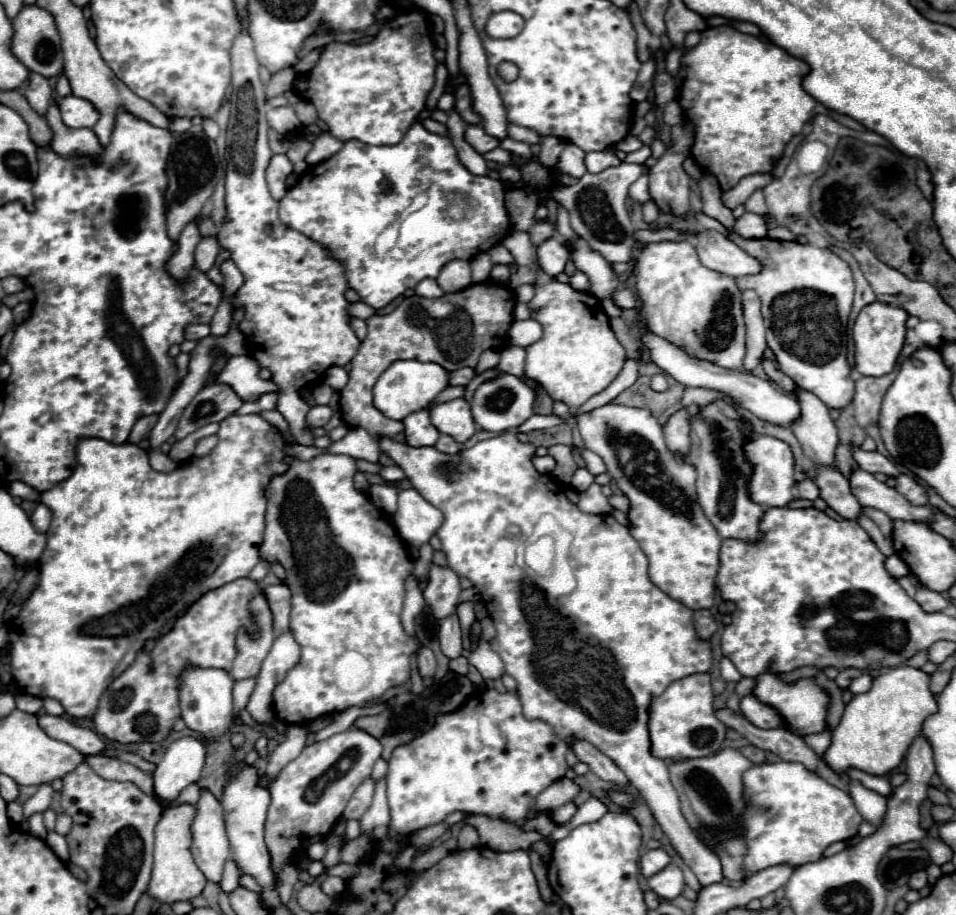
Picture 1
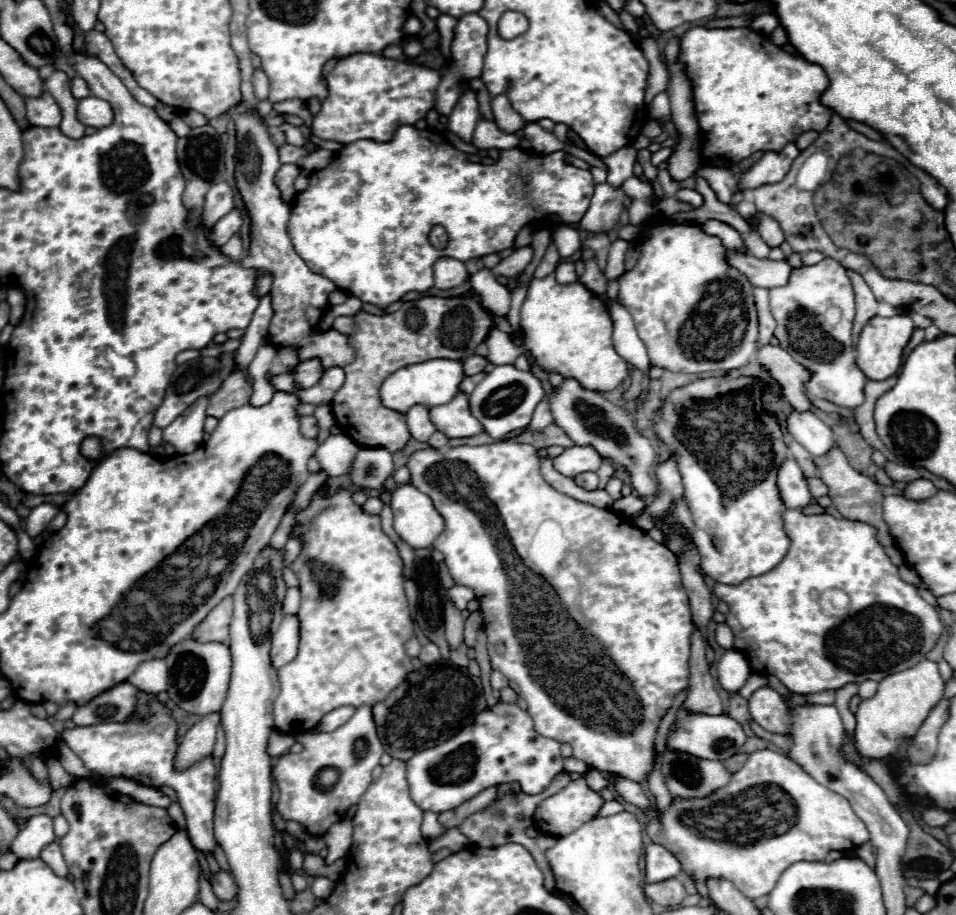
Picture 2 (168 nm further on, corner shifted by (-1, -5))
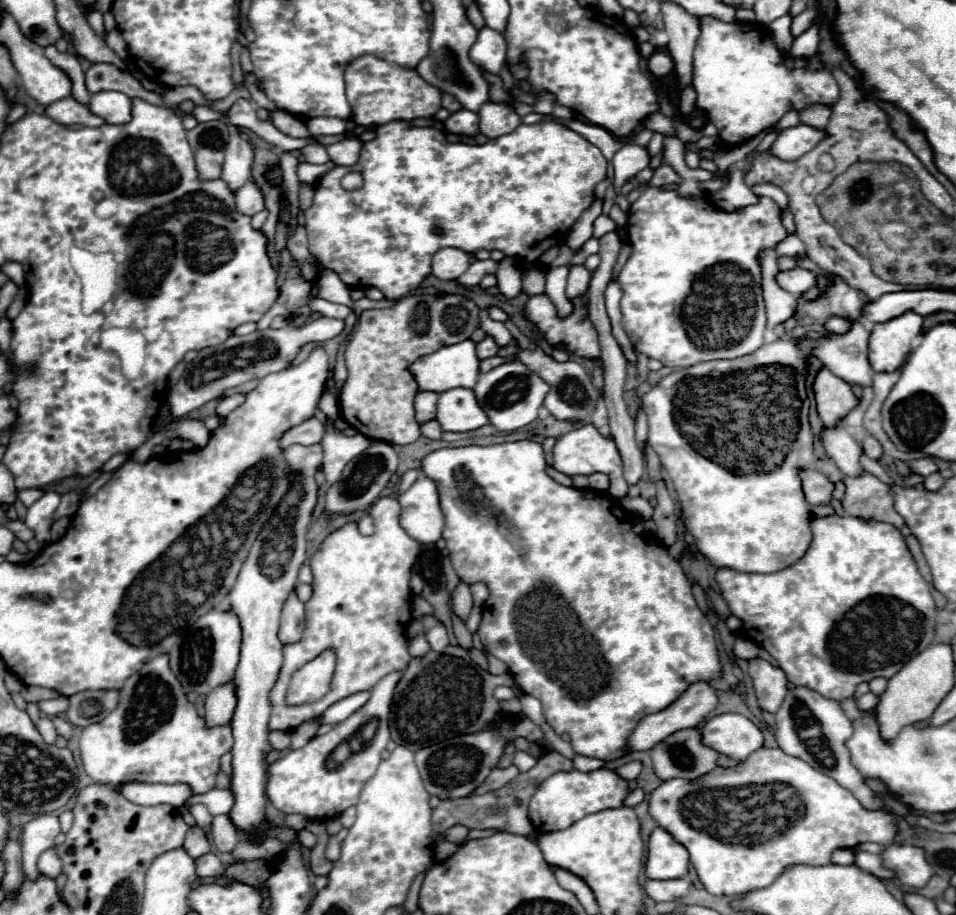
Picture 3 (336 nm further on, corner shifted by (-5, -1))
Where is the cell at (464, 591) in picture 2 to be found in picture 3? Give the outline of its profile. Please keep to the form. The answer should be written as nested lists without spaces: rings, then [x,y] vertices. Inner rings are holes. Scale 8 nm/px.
[[[471,584],[469,588],[471,588],[471,594],[473,594],[473,604],[483,606],[483,602],[487,600],[487,594],[489,594],[487,586],[485,584]]]

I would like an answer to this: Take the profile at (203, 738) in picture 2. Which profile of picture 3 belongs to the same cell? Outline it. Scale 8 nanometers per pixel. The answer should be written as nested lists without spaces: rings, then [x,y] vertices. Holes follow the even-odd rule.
[[[233,682],[223,684],[221,688],[215,688],[205,702],[205,726],[215,728],[215,726],[227,726],[233,718],[237,698],[233,690]]]

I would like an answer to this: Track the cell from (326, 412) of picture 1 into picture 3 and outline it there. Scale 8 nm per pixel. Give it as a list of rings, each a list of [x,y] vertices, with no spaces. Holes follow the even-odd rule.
[[[313,416],[305,422],[301,422],[299,426],[291,428],[289,432],[285,432],[285,436],[281,438],[281,448],[289,448],[291,444],[303,444],[303,446],[309,446],[309,444],[317,444],[321,442],[323,438],[323,424]]]

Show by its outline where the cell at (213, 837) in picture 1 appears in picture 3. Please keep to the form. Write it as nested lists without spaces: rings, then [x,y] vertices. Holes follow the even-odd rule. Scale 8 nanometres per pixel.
[[[167,656],[149,660],[123,684],[121,702],[101,724],[83,728],[79,750],[85,772],[99,784],[121,786],[123,782],[187,784],[193,794],[215,788],[219,758],[231,750],[229,726],[205,728],[195,706],[187,700],[179,680],[169,672]]]

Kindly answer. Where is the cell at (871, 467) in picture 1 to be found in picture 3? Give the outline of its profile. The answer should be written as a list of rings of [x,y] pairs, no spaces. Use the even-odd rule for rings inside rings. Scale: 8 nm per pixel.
[[[921,458],[921,460],[913,460],[913,462],[909,462],[907,464],[909,466],[909,470],[913,472],[913,474],[919,474],[919,476],[929,476],[929,474],[933,474],[933,472],[937,472],[937,466],[935,466],[935,462],[931,460],[931,458]]]

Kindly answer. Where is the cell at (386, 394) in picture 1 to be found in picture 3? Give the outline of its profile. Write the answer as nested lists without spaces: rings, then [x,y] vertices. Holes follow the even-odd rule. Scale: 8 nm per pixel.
[[[465,340],[461,344],[453,344],[453,346],[445,346],[433,354],[427,354],[419,360],[415,360],[409,366],[411,376],[415,378],[419,392],[445,392],[451,388],[473,388],[477,378],[479,378],[479,360],[475,356],[475,342]]]

